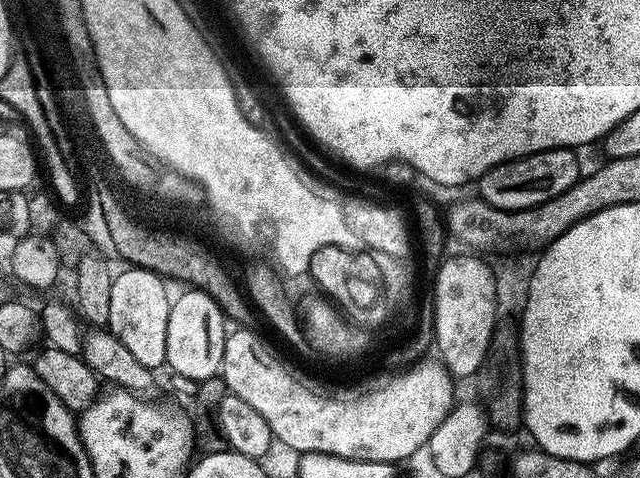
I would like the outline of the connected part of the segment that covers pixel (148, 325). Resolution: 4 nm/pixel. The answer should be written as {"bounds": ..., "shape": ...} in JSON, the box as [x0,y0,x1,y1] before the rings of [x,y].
{"bounds":[106,267,172,371],"shape":[[[127,267],[116,276],[109,295],[109,319],[106,328],[146,369],[158,371],[167,360],[167,332],[172,298],[167,297],[168,282],[146,268]]]}

